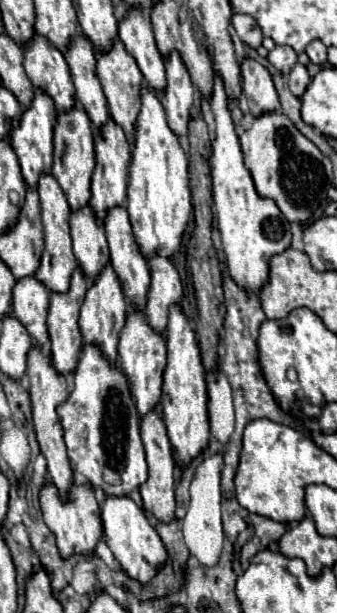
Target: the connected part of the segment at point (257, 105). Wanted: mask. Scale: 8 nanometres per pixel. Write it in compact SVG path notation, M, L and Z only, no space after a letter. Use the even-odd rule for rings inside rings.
M244 57L240 61L240 75L242 75L242 87L248 99L248 107L252 115L260 115L262 111L278 111L278 95L272 83L272 75L264 65L260 65L256 59Z

